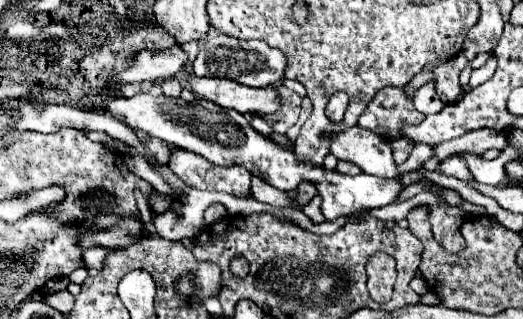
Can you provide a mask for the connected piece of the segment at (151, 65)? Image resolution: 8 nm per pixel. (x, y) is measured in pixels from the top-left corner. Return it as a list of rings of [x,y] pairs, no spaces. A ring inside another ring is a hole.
[[[179,44],[171,46],[169,50],[163,52],[149,52],[143,50],[137,54],[135,62],[121,74],[113,76],[113,80],[121,82],[155,82],[157,78],[171,78],[177,76],[183,66],[187,64],[187,54]]]

